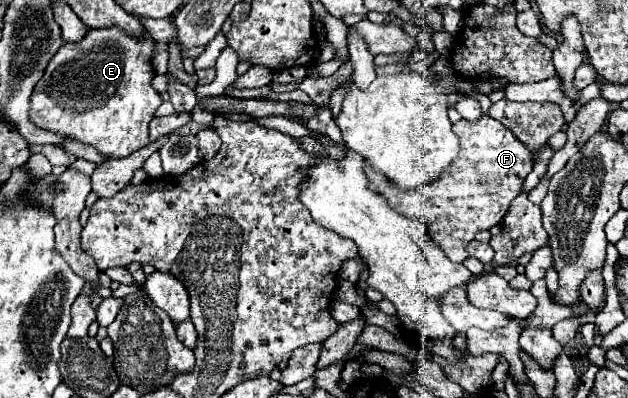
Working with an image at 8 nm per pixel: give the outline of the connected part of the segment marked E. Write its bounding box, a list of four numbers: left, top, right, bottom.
[30,28,162,158]

